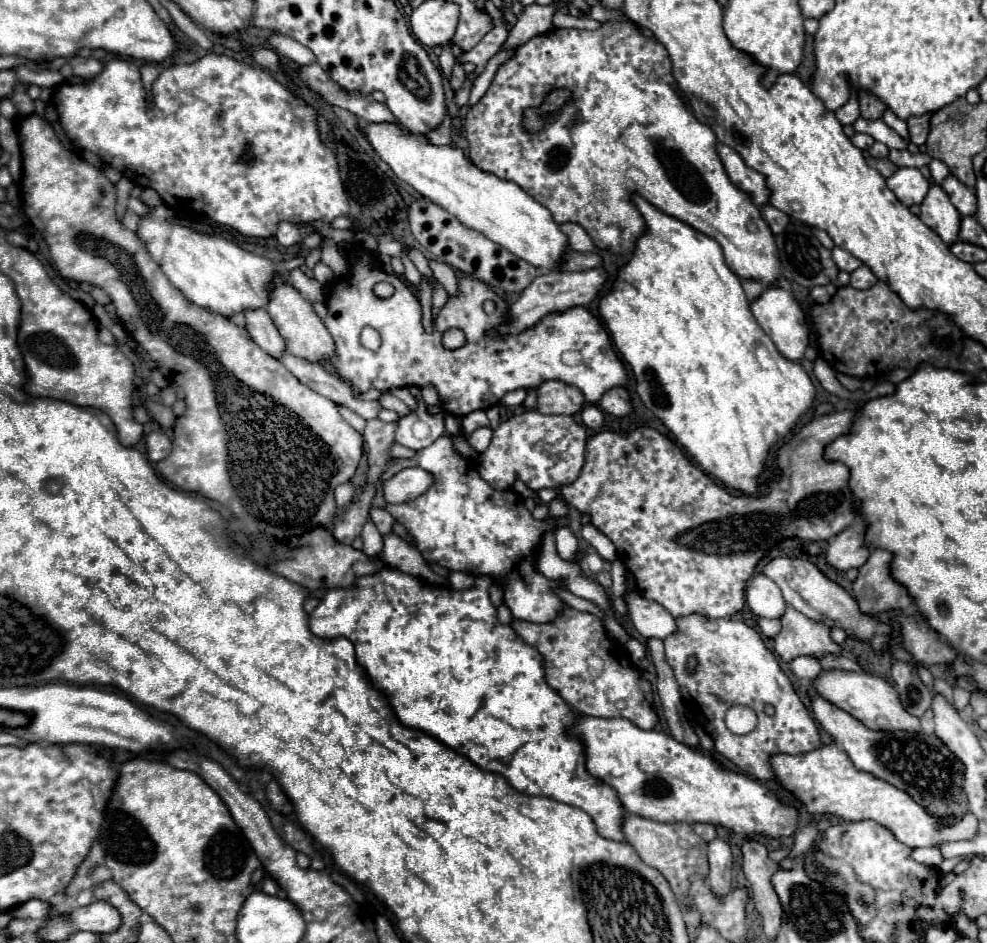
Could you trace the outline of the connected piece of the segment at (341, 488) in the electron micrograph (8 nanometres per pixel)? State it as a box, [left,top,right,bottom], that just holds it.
[333,483,355,507]

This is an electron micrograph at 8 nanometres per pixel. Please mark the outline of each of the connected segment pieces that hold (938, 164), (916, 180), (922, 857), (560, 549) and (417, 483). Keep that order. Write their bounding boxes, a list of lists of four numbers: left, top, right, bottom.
[[929,159,949,183],[887,169,929,207],[911,847,943,867],[555,527,579,561],[383,469,431,503]]

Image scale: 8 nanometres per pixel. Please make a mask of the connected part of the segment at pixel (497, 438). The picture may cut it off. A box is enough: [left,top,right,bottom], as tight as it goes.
[479,411,587,489]

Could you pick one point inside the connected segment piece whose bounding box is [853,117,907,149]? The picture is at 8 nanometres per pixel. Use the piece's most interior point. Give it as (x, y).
(877, 129)

